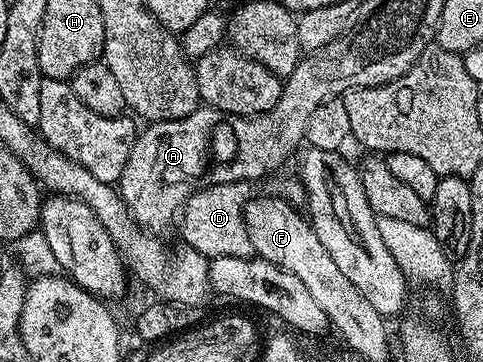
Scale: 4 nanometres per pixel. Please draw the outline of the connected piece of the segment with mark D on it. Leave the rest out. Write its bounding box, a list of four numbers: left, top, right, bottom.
[178,183,254,259]

